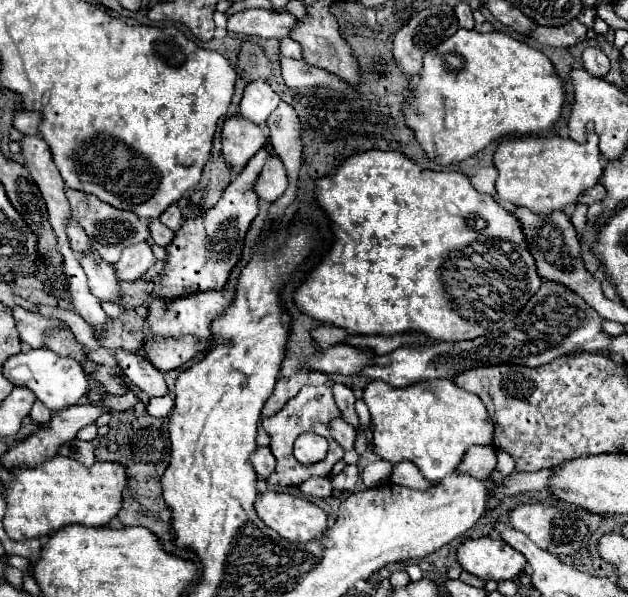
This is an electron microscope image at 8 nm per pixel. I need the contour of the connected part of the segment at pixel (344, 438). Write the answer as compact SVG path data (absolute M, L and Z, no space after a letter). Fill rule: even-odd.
M333 418L329 422L329 432L333 436L335 442L339 442L339 446L343 450L351 450L355 446L355 428L349 426L345 420L341 418Z

